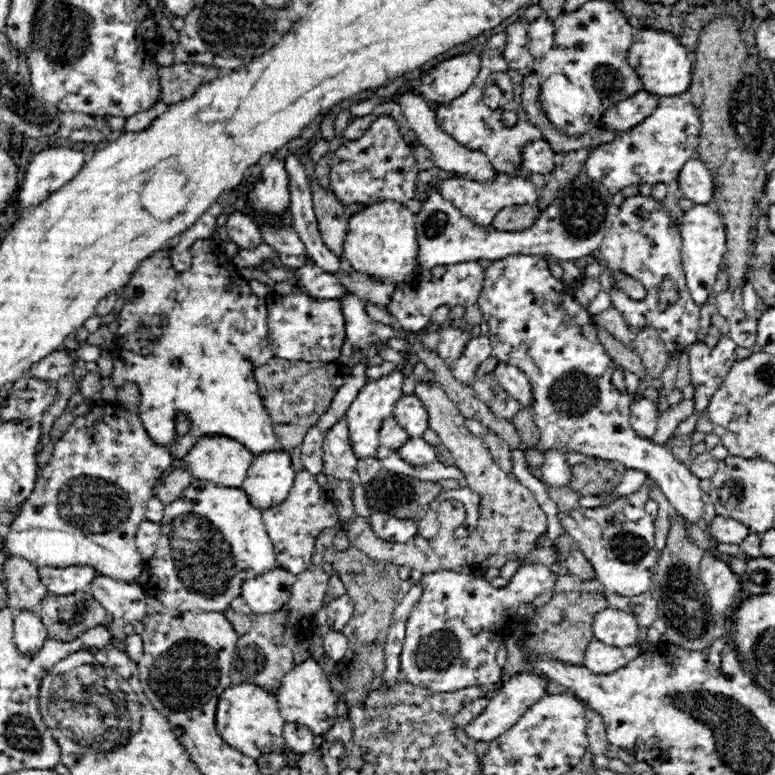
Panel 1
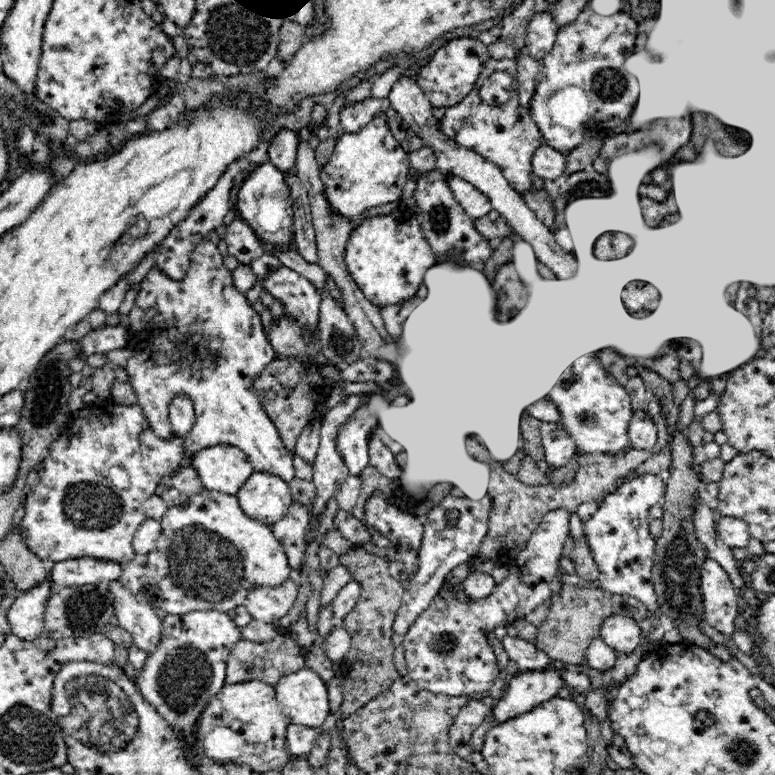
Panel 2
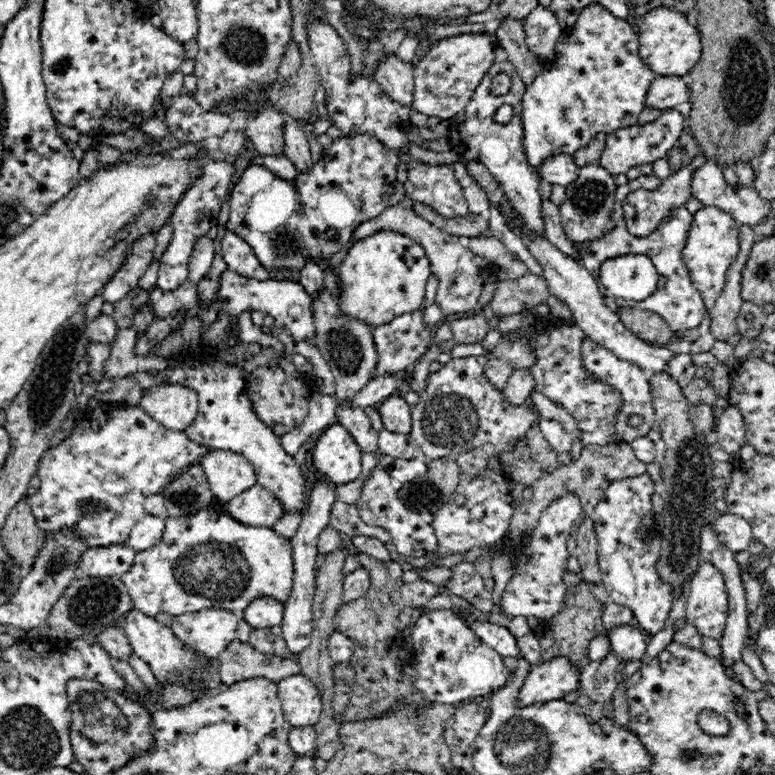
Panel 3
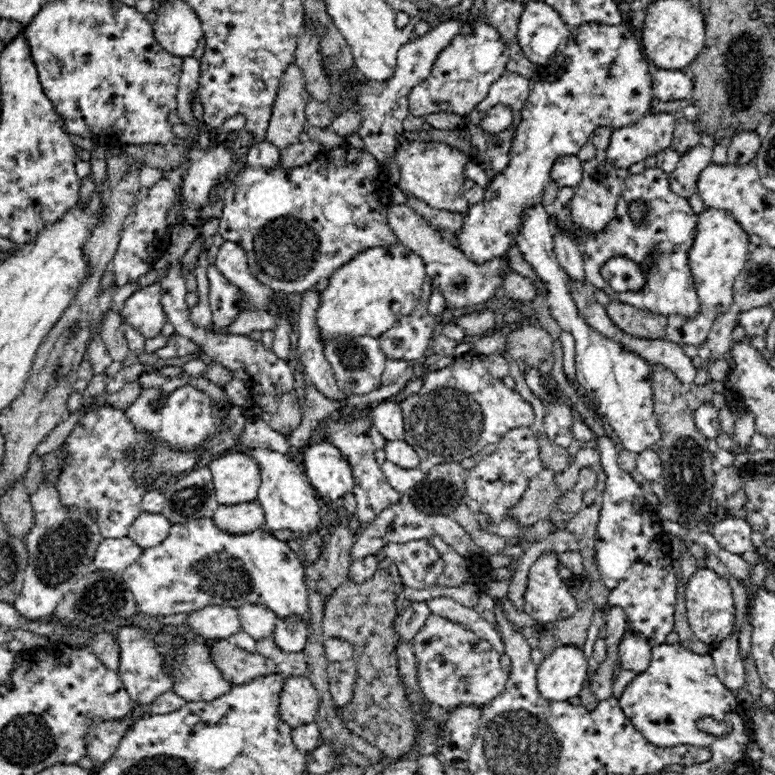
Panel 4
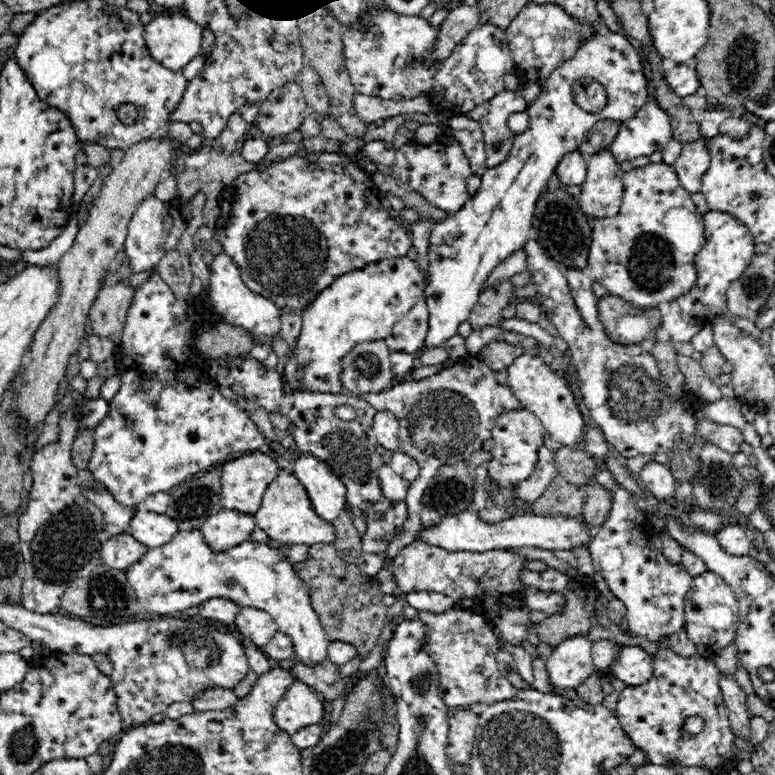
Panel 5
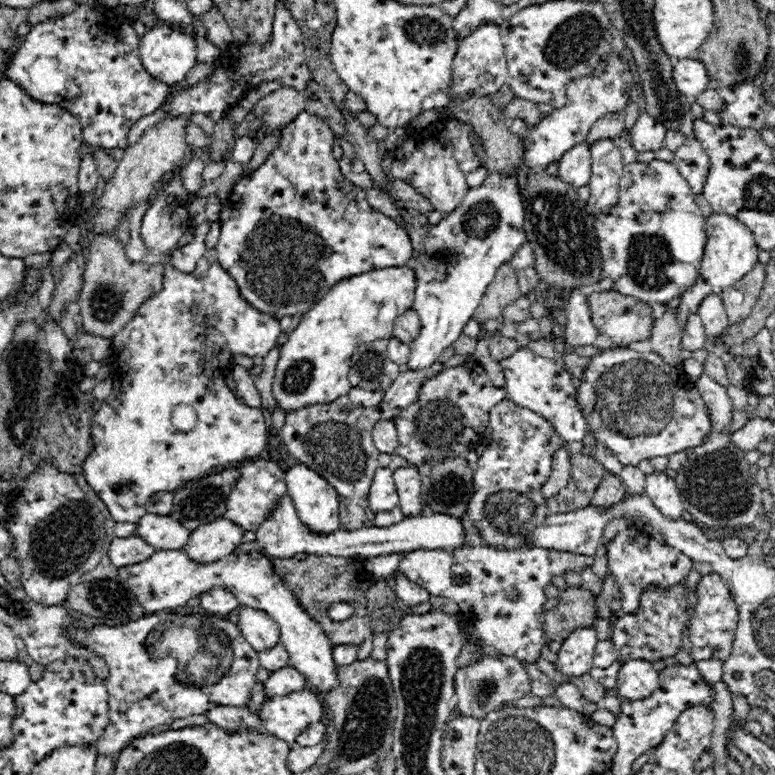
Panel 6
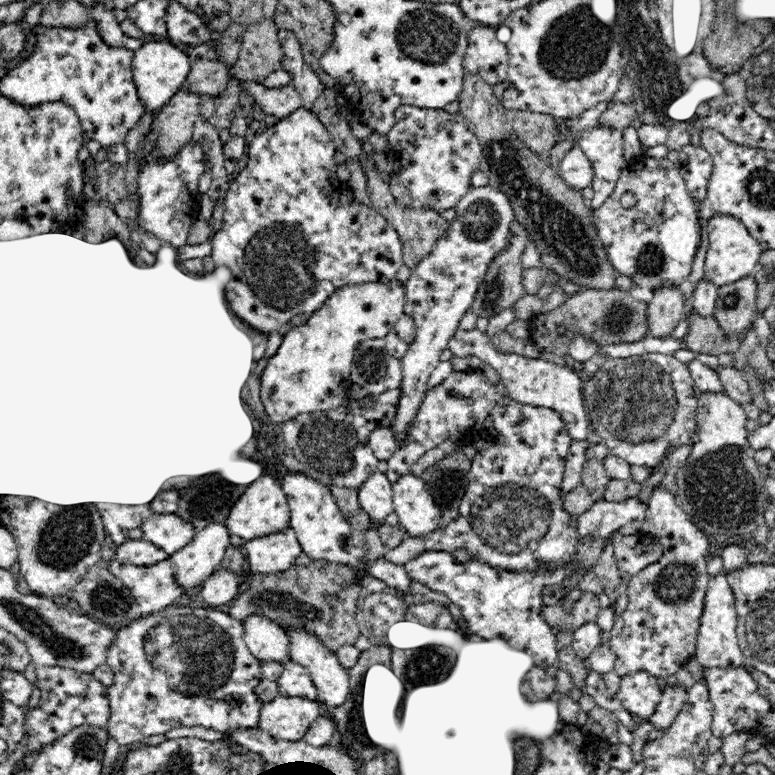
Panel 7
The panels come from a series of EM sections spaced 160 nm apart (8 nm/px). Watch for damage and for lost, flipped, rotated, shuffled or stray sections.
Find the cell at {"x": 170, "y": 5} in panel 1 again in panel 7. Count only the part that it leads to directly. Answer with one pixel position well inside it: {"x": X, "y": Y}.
{"x": 160, "y": 68}

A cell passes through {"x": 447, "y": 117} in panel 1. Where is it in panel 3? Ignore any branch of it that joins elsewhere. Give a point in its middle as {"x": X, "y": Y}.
{"x": 474, "y": 136}

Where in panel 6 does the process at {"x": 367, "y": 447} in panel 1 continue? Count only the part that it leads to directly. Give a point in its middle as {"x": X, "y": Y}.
{"x": 317, "y": 503}

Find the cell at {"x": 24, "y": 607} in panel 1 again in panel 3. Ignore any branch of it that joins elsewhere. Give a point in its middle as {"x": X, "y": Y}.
{"x": 22, "y": 535}

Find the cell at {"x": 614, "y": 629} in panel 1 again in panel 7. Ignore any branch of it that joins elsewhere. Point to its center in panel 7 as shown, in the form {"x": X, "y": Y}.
{"x": 640, "y": 694}

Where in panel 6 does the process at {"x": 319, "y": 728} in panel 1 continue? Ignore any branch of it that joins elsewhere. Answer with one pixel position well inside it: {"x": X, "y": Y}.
{"x": 286, "y": 716}

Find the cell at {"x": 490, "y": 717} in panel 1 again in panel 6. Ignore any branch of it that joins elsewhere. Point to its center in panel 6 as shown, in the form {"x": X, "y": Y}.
{"x": 576, "y": 657}

